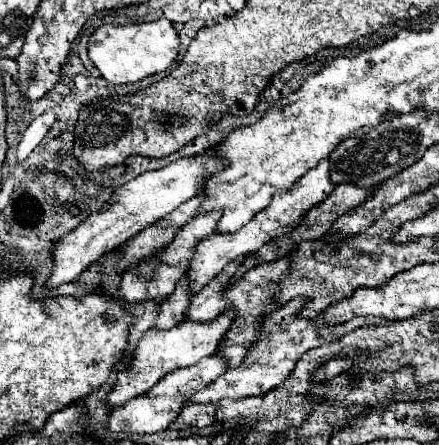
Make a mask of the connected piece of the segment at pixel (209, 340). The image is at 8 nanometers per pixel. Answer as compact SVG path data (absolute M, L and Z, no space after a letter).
M225 309L217 319L209 321L209 323L189 323L189 321L183 321L177 327L171 327L169 331L155 331L155 327L149 329L141 337L141 341L137 345L135 363L131 365L131 369L125 369L125 371L121 371L117 375L117 385L109 393L107 403L111 407L115 407L115 405L121 407L129 399L149 391L169 371L195 365L203 357L213 355L217 351L217 347L219 347L219 341L225 337L225 331L229 331L229 323L233 323L233 309Z

